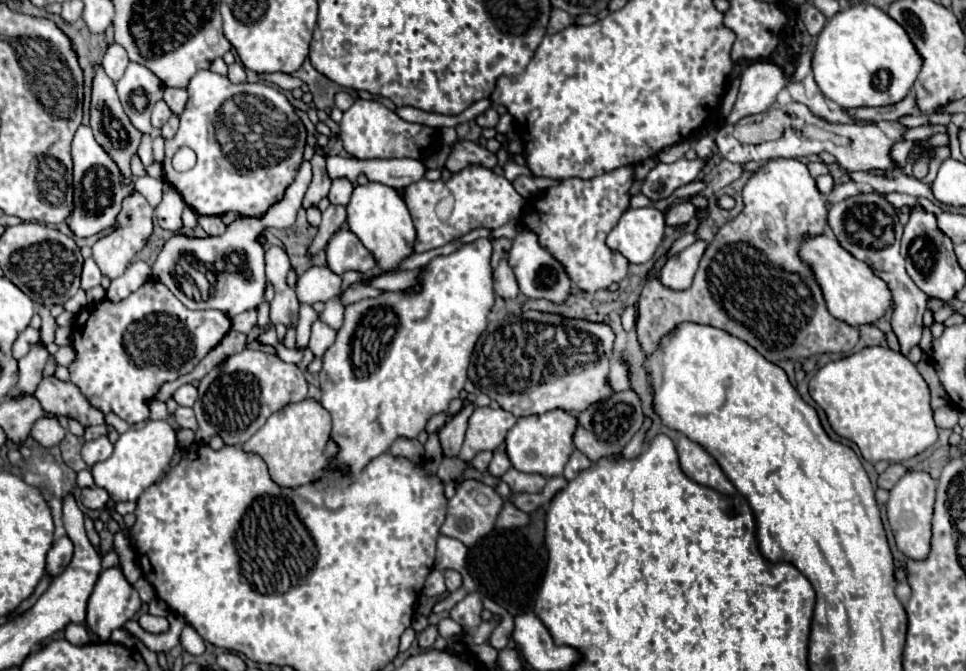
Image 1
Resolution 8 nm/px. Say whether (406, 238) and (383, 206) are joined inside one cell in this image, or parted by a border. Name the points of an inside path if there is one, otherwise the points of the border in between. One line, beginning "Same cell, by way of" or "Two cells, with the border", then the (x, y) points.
Same cell, by way of (391, 222)

